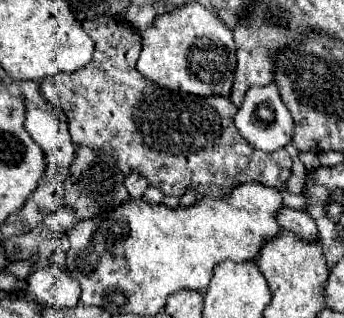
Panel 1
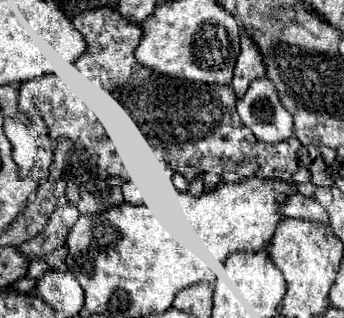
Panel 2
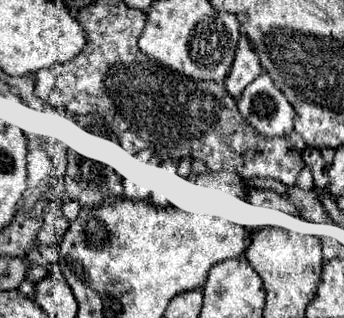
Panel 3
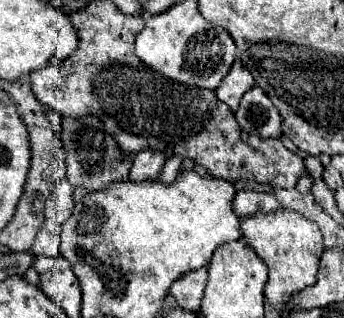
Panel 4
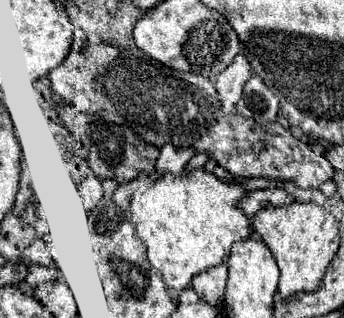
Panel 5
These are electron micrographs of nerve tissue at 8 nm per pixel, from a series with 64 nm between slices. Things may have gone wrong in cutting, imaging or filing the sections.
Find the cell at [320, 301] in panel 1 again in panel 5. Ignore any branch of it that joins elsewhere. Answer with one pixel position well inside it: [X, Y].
[306, 244]

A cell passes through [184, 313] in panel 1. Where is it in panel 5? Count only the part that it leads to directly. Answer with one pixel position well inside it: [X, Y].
[210, 286]

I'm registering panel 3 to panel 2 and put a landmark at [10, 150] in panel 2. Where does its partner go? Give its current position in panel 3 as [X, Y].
[28, 152]

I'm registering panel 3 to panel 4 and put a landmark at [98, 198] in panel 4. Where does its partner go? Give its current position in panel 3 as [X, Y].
[95, 207]

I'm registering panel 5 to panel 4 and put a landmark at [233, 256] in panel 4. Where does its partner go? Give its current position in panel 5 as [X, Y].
[250, 260]

